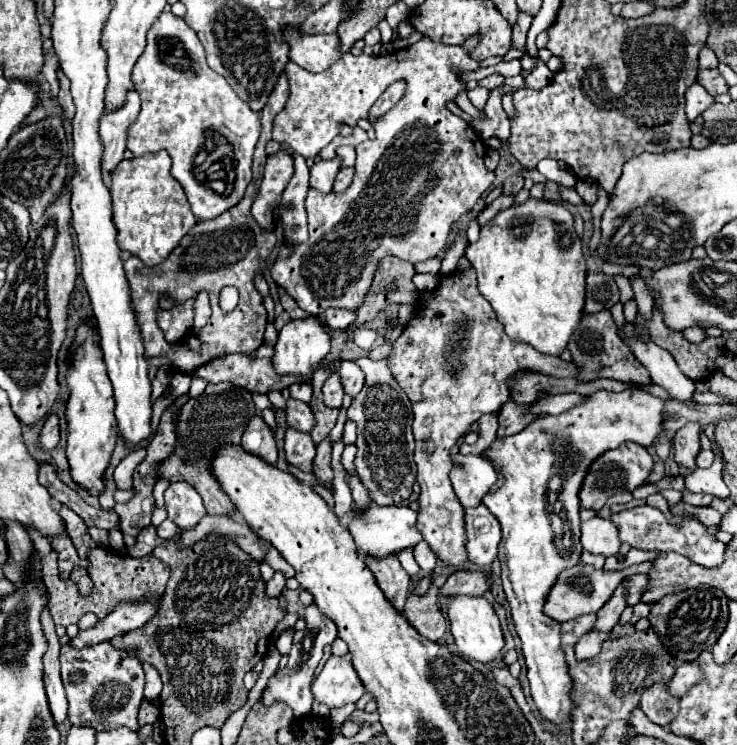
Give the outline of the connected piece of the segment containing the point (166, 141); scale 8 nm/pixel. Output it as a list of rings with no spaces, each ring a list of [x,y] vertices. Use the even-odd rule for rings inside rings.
[[[162,12],[148,30],[148,44],[136,62],[132,80],[142,98],[142,110],[136,122],[128,128],[126,148],[134,156],[166,150],[172,158],[172,176],[182,184],[192,206],[192,214],[198,220],[212,220],[234,208],[244,198],[246,186],[252,180],[252,156],[260,136],[260,116],[252,112],[236,96],[236,92],[232,92],[220,74],[208,68],[204,48],[196,32],[192,32],[192,28],[188,28],[188,24],[172,12]]]

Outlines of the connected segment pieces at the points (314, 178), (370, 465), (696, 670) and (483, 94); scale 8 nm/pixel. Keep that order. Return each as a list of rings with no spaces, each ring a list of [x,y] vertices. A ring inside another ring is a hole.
[[[334,156],[332,160],[320,160],[310,168],[310,186],[320,192],[332,192],[332,184],[342,166],[342,160]]]
[[[356,358],[354,360],[362,372],[366,374],[364,380],[364,388],[368,390],[368,396],[364,396],[362,400],[362,410],[348,410],[348,418],[356,422],[358,426],[358,440],[356,440],[356,472],[358,478],[362,480],[362,484],[366,486],[368,494],[372,496],[372,502],[378,506],[394,506],[394,504],[402,504],[410,498],[412,494],[412,486],[416,482],[416,464],[414,464],[414,436],[412,436],[412,406],[408,396],[404,394],[404,390],[396,384],[394,376],[388,372],[386,360],[370,360],[370,358]]]
[[[692,662],[692,664],[682,664],[680,668],[676,668],[676,674],[670,678],[670,682],[666,684],[670,696],[682,698],[698,680],[702,680],[702,668]]]
[[[481,86],[468,90],[468,98],[470,98],[470,102],[472,102],[472,104],[480,110],[483,109],[483,106],[485,106],[488,95],[489,90]]]

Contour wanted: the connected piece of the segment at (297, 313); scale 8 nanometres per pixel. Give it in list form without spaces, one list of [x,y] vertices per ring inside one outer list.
[[[278,288],[278,294],[280,294],[280,304],[282,304],[282,308],[290,314],[290,318],[306,318],[306,316],[308,316],[304,310],[298,308],[298,304],[292,300],[292,296],[288,296],[288,294],[284,292],[284,288]]]

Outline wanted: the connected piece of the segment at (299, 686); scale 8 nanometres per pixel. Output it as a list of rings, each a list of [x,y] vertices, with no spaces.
[[[310,604],[304,612],[304,620],[306,620],[306,628],[302,632],[296,632],[294,634],[294,644],[292,644],[292,650],[288,654],[288,664],[284,670],[276,670],[276,674],[268,680],[268,686],[262,694],[262,700],[264,704],[274,704],[274,702],[286,702],[292,710],[294,710],[294,716],[300,718],[300,716],[306,716],[312,708],[312,702],[314,702],[314,696],[312,696],[312,690],[310,690],[310,684],[312,684],[312,678],[314,678],[314,670],[318,666],[318,662],[322,660],[322,650],[326,644],[332,644],[336,638],[338,638],[338,628],[336,624],[324,616],[316,604]]]

